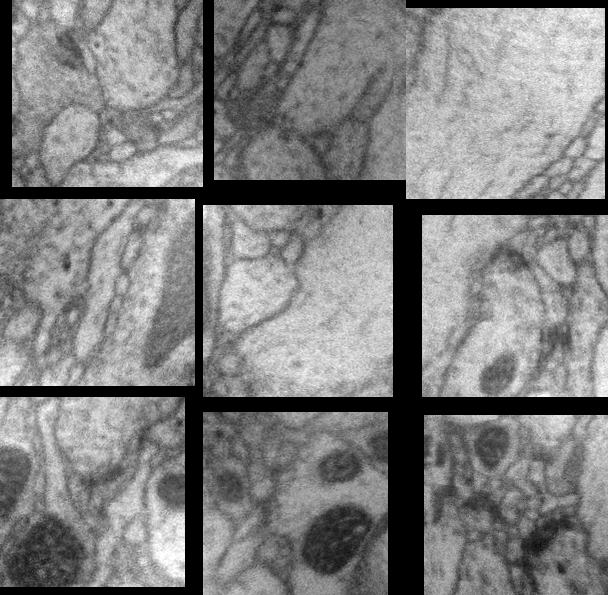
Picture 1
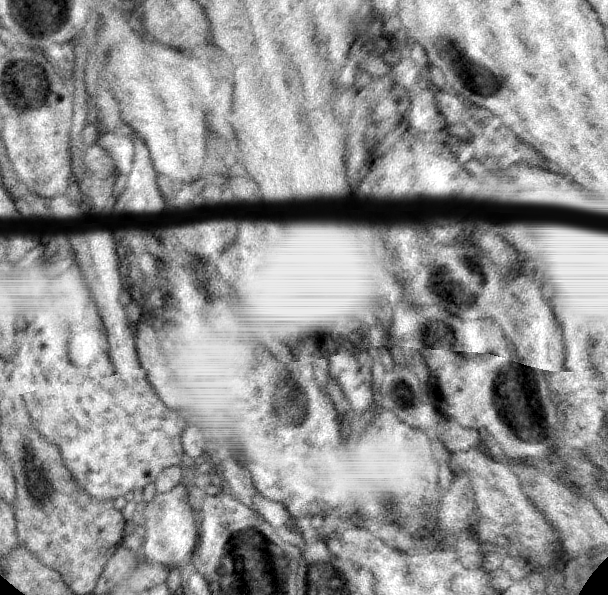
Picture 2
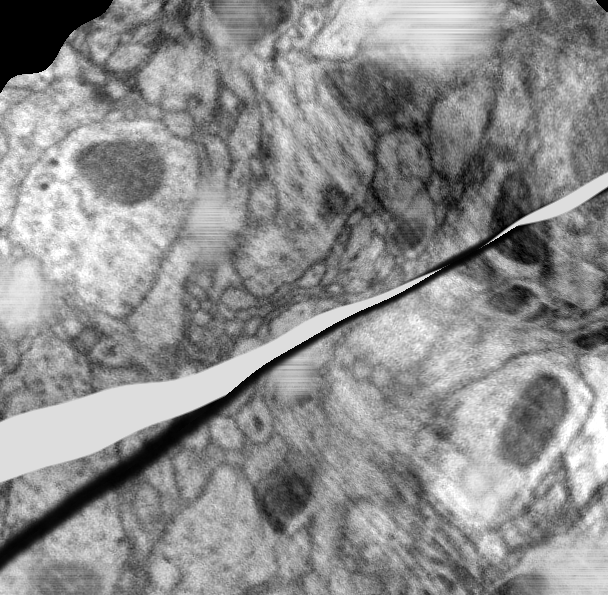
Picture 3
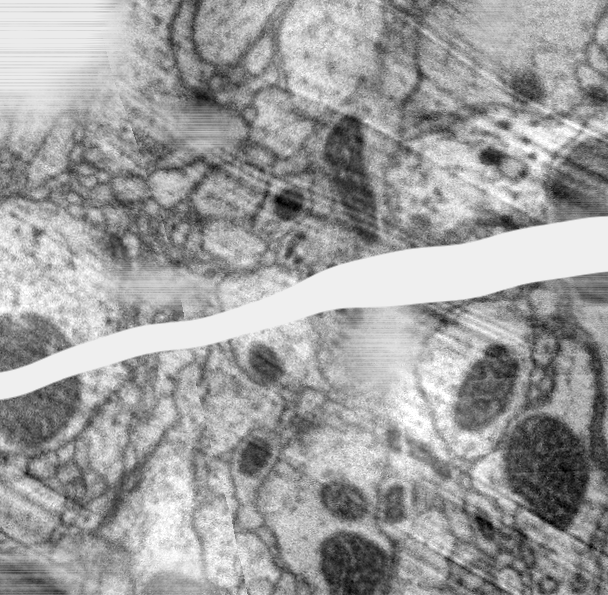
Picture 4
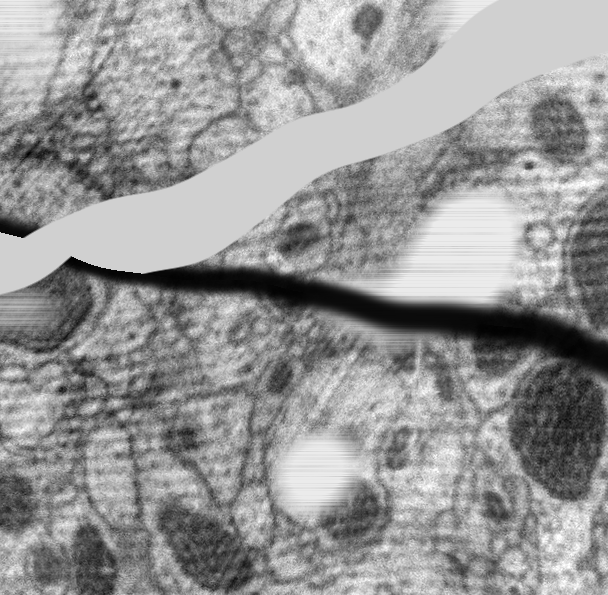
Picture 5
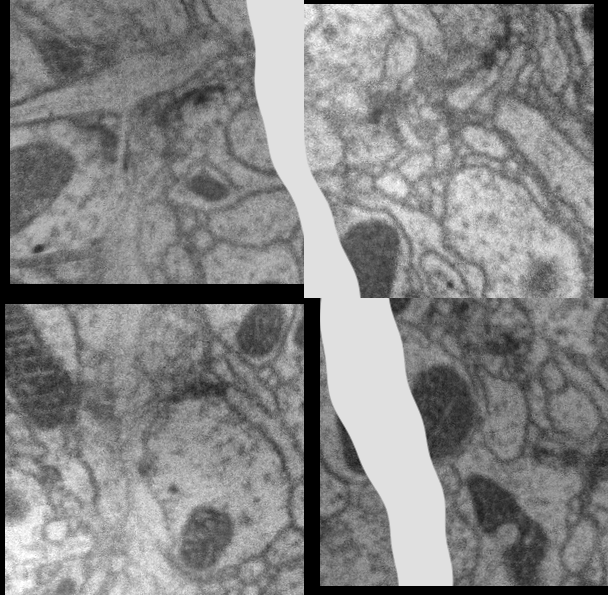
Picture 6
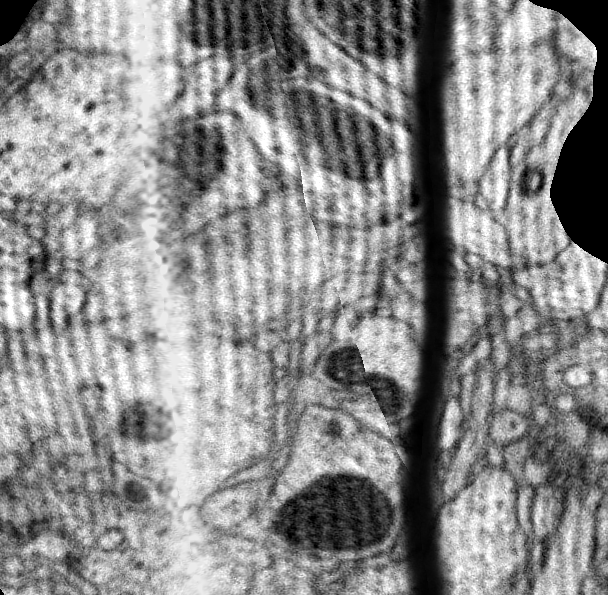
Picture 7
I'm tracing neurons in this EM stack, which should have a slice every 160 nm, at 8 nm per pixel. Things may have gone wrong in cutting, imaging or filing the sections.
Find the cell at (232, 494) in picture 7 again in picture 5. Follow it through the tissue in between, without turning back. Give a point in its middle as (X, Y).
(252, 511)

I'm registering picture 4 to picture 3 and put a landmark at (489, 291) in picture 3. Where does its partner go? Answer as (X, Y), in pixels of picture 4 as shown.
(373, 492)

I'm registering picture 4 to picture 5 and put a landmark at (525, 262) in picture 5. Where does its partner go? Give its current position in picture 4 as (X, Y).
(501, 190)

